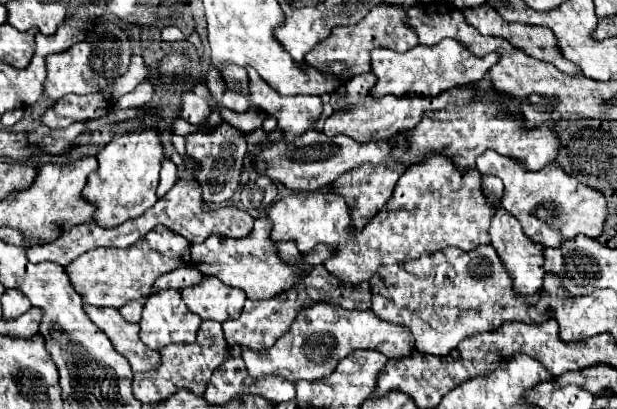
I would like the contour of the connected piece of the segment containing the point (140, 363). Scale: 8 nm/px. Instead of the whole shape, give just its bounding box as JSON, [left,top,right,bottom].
[85,305,161,373]

